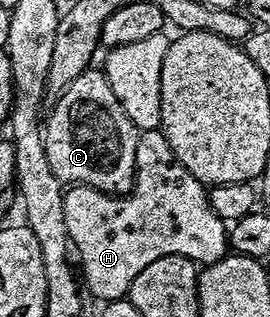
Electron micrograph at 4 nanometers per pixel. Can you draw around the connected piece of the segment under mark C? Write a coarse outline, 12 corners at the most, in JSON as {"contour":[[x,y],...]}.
{"contour":[[88,69],[42,128],[64,185],[125,195],[139,128]]}

